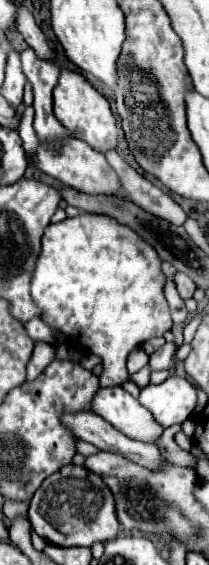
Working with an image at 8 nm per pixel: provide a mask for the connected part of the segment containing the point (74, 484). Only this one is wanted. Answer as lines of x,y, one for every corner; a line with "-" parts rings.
65,465
63,469
59,469
57,473
53,473
51,477
47,477
41,487
35,491
31,503
29,503
29,521
31,527
35,529
35,533
39,537
43,537
45,541
57,545
57,547
91,547
97,541
109,541
115,539
119,535
119,519
117,519
117,511
115,511
115,497
111,493
111,489
103,483
103,479
95,473
91,473
85,467
79,465

